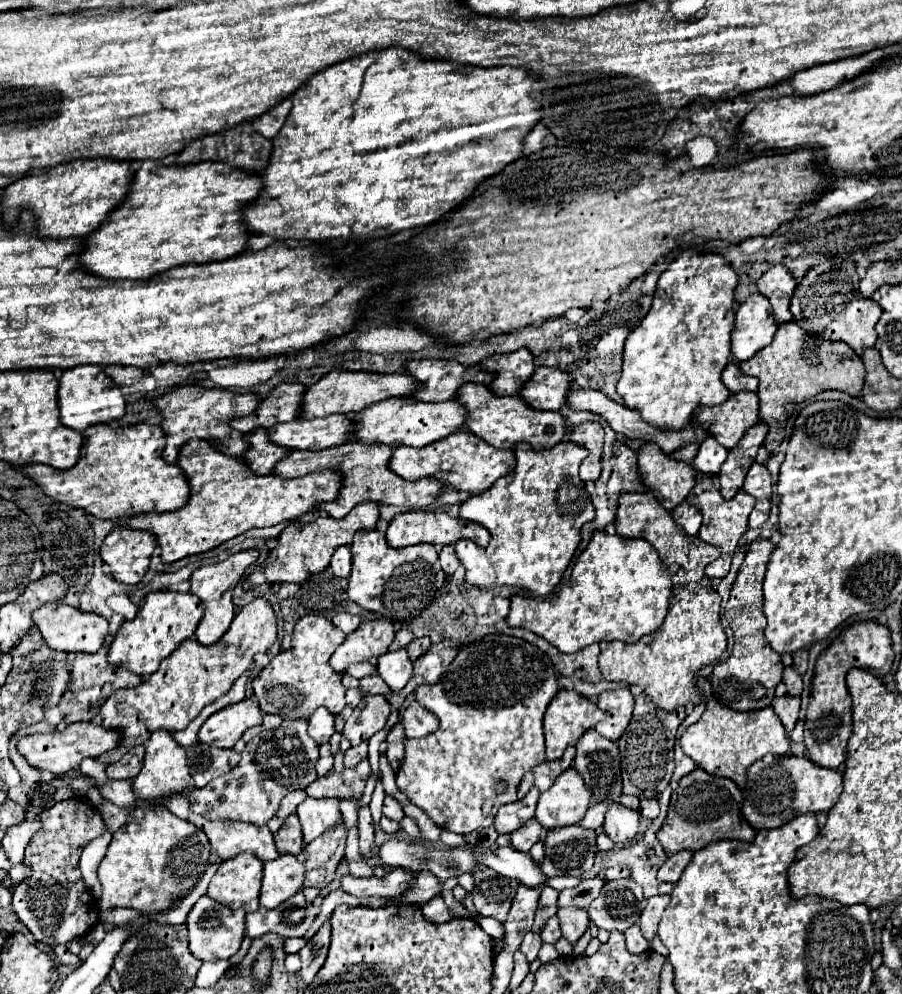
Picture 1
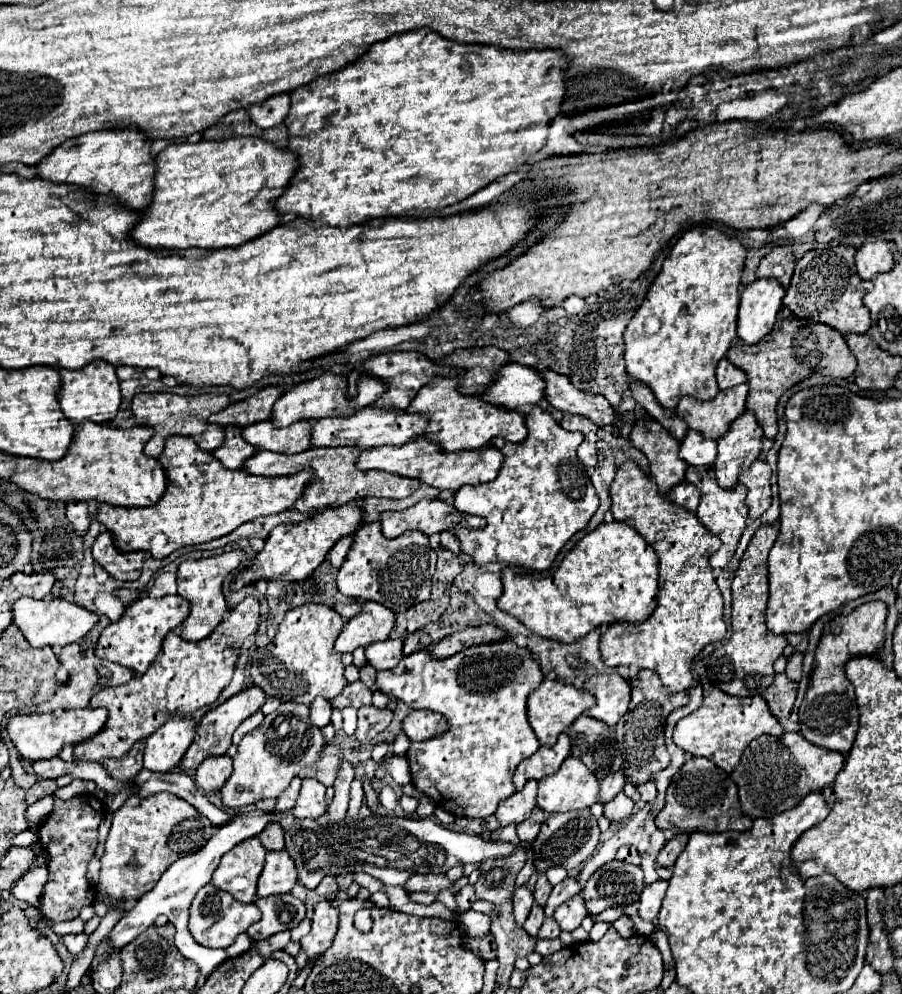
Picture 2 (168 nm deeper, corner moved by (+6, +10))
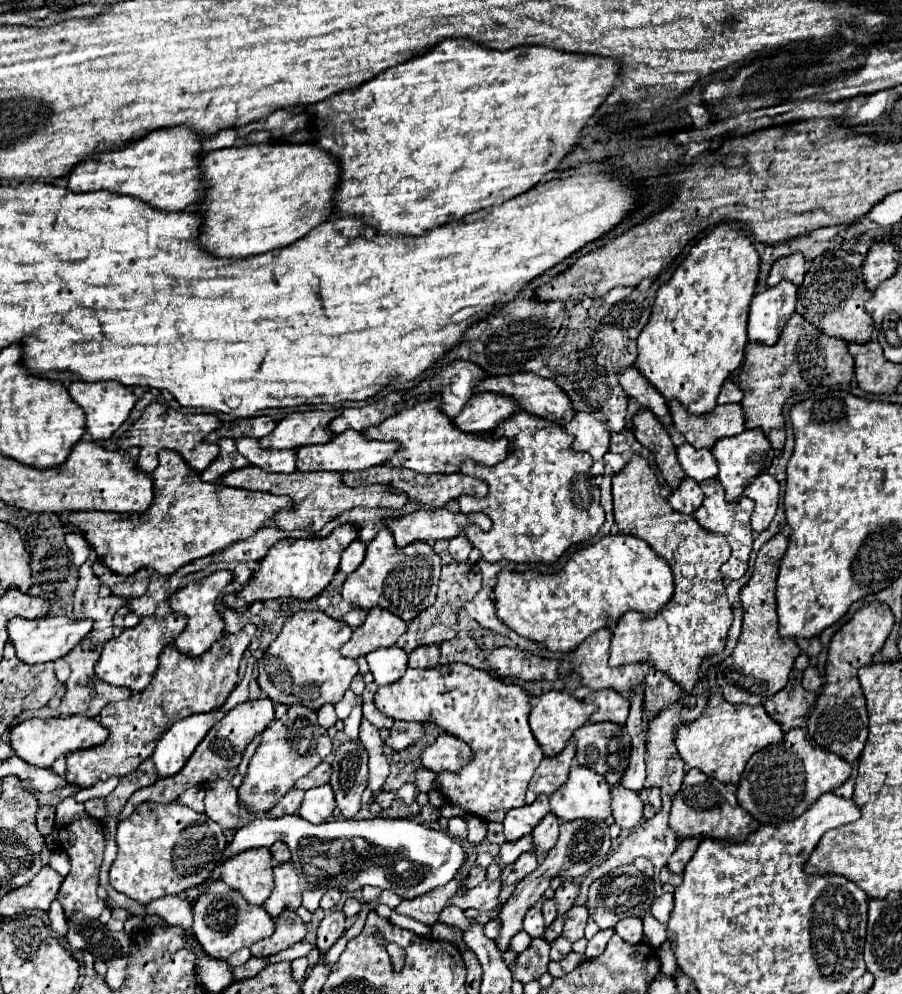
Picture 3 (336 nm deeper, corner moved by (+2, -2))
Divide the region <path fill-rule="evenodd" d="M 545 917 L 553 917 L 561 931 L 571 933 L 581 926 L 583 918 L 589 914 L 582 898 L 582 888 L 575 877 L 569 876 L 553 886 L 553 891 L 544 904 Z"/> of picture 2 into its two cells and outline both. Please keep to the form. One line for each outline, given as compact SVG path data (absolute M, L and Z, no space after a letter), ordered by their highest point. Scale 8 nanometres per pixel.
M569 876L563 882L560 882L560 884L553 886L553 891L551 891L547 903L543 906L545 917L552 917L557 907L575 895L582 895L582 888L579 887L578 881L573 876Z
M575 895L573 898L568 898L563 902L555 914L552 916L557 921L561 931L571 933L578 926L581 926L583 918L589 914L589 911L585 907L585 901L582 895Z

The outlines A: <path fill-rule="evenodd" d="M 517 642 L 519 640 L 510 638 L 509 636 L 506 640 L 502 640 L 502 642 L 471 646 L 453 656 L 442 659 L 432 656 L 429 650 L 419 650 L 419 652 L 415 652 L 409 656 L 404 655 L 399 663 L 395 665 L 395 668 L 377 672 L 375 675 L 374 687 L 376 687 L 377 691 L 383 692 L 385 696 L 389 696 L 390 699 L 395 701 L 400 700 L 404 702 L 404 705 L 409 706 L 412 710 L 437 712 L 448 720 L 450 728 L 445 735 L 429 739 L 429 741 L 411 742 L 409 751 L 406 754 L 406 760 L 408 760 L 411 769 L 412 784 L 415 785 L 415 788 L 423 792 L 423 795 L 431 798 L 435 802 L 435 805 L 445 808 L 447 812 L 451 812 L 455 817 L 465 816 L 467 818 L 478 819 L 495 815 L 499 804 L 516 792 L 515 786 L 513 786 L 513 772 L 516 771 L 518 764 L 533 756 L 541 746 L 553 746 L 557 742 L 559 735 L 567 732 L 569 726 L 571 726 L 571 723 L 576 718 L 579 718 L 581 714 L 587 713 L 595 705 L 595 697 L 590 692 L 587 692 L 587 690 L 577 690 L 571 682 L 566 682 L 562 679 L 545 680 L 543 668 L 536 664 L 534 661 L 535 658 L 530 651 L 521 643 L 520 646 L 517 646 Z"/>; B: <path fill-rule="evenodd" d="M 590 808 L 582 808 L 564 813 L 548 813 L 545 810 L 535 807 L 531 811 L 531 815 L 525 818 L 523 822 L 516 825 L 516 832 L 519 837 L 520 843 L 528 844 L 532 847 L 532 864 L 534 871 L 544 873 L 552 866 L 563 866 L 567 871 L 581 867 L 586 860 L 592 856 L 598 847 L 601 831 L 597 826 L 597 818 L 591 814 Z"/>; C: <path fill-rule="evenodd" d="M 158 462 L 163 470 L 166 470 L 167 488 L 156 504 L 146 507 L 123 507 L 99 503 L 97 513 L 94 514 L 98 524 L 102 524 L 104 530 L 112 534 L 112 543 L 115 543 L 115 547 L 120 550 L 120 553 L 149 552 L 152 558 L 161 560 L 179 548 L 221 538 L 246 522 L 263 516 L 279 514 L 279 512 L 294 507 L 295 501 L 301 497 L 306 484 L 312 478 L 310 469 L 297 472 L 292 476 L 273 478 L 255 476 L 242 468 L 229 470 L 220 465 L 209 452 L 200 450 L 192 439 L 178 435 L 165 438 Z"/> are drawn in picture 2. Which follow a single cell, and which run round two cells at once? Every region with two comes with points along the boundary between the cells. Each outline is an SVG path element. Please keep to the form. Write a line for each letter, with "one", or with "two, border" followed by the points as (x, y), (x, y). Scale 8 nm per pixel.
A: two, border (543, 678), (540, 684), (526, 698), (528, 723), (542, 745)
B: two, border (550, 813), (540, 826), (531, 845)
C: one

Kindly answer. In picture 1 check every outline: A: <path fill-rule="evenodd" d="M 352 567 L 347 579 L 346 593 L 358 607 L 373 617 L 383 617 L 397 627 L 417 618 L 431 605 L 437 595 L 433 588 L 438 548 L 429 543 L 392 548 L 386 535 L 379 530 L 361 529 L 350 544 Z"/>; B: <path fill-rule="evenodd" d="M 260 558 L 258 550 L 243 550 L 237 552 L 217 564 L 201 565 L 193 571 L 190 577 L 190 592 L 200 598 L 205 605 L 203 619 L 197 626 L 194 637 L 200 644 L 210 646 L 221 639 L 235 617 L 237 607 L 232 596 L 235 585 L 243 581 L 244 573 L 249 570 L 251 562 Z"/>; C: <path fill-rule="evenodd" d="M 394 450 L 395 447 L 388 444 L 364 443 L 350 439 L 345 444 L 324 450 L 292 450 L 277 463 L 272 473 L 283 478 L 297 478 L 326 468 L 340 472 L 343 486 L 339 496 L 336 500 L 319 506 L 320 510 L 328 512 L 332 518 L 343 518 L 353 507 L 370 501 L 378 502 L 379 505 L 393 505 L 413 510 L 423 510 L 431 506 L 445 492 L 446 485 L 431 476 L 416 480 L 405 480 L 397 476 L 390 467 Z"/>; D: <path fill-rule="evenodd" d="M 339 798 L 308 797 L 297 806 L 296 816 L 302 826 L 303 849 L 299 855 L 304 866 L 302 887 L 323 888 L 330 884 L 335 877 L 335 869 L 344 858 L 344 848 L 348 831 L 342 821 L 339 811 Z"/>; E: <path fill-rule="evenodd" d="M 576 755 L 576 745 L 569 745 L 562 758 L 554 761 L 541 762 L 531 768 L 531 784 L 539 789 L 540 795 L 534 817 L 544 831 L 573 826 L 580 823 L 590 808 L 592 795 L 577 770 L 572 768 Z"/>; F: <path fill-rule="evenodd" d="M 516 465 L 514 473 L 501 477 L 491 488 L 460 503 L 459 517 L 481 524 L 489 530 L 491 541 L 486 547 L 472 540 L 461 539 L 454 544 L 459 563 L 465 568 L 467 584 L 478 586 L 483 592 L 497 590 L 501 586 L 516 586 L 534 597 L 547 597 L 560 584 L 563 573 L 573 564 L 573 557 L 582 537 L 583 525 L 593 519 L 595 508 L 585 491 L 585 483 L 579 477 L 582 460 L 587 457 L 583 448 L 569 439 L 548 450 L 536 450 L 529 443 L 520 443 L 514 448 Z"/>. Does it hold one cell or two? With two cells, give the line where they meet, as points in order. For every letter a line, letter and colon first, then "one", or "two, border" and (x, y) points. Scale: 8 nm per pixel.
A: one
B: one
C: one
D: two, border (341, 820), (330, 830), (304, 845)
E: two, border (571, 767), (565, 769), (547, 789), (540, 793)
F: one

